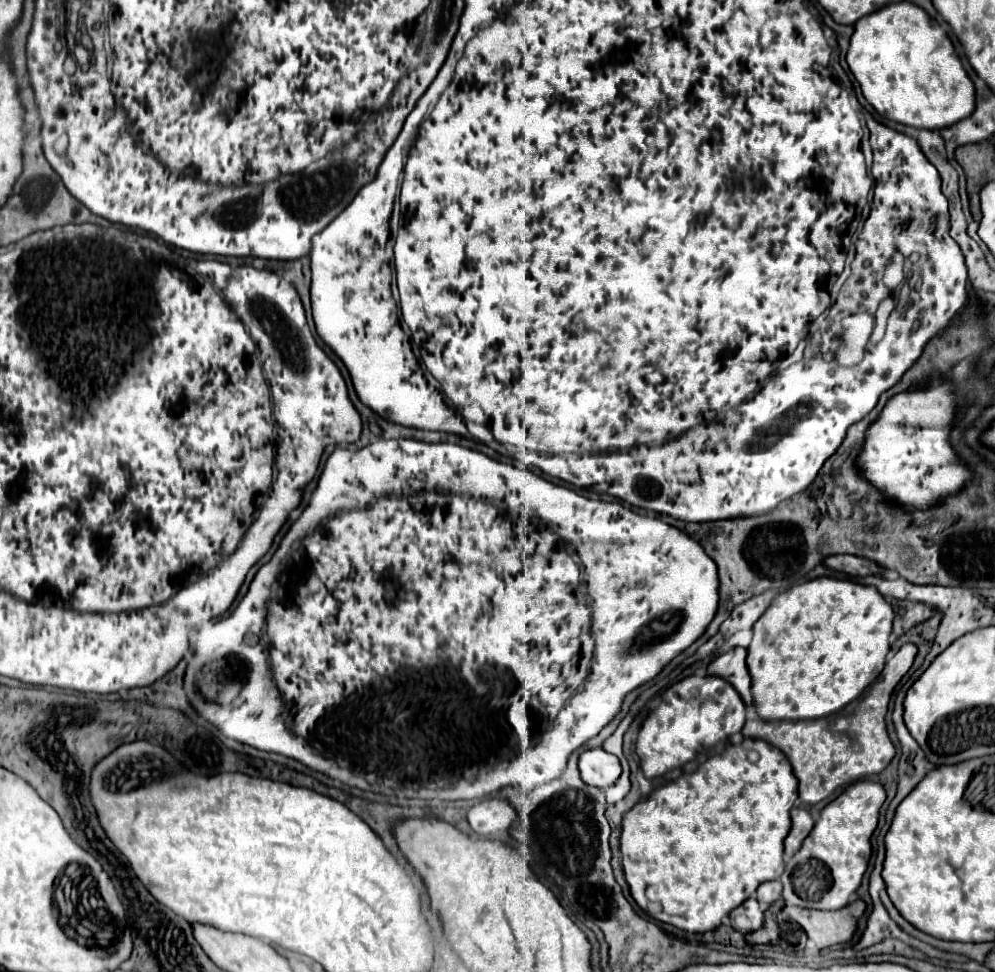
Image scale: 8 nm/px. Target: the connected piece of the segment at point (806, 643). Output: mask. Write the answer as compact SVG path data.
M817 577L807 583L795 585L781 595L773 599L769 609L757 619L753 625L753 641L749 645L749 657L747 657L747 669L751 675L751 693L753 693L753 705L757 709L757 715L763 721L801 721L801 719L821 719L827 715L833 715L835 711L843 709L847 703L855 701L863 689L883 671L885 655L889 653L889 635L891 635L891 623L893 623L893 609L885 601L885 597L874 586L861 585L848 578L837 579L835 577Z

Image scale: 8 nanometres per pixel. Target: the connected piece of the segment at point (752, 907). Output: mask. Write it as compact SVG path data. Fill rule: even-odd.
M749 897L743 905L739 905L731 913L731 927L743 935L757 931L761 925L763 925L763 911L755 897Z

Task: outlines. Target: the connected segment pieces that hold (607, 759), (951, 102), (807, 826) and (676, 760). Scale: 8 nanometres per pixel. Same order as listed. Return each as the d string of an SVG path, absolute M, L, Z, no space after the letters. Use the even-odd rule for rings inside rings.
M597 747L581 753L579 771L581 771L581 779L589 787L607 789L617 783L621 775L621 763L615 755L605 753L601 747Z
M911 1L887 5L857 21L847 65L859 81L867 103L891 121L943 129L969 117L975 109L975 87L955 55L945 29Z
M795 807L791 811L791 821L793 821L793 827L791 827L791 831L789 831L787 839L785 839L785 855L787 855L787 859L793 857L799 851L801 843L811 833L813 823L815 823L813 817L805 809L801 809L801 807Z
M689 677L663 693L661 705L645 719L637 737L637 755L647 779L683 767L705 749L727 741L745 725L745 703L739 693L721 677Z

